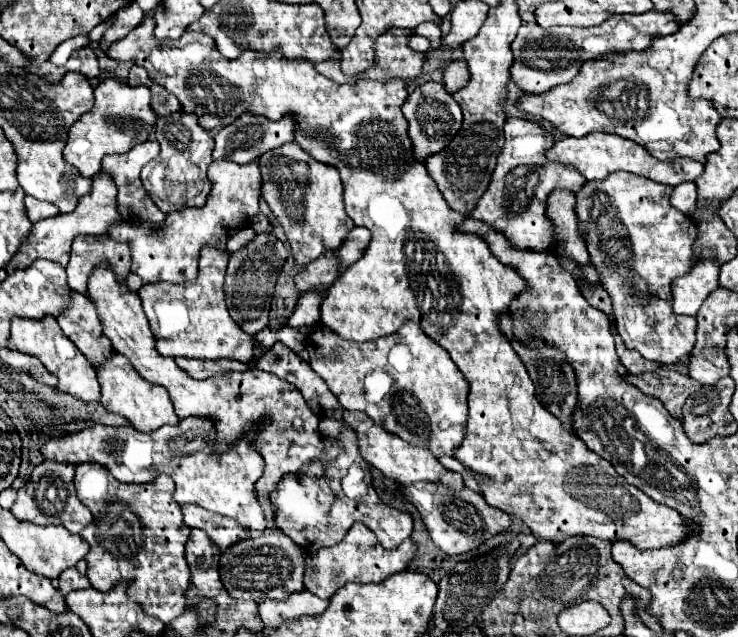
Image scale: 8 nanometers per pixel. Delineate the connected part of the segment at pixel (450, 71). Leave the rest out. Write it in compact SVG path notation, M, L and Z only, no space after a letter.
M454 60L446 66L444 70L444 88L454 94L458 90L462 90L464 86L468 86L468 66L464 60Z

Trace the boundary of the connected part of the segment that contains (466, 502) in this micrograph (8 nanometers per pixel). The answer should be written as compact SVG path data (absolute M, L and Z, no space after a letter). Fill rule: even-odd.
M418 482L410 486L398 486L398 490L406 502L418 508L432 542L450 556L470 552L472 548L478 548L480 544L484 544L488 538L508 532L512 526L512 520L506 512L488 506L482 494L466 486L452 488L444 482Z

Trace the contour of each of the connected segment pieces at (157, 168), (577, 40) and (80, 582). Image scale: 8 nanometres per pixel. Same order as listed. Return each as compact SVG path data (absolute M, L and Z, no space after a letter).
M174 112L170 116L158 118L156 140L162 148L160 156L142 168L142 184L148 196L164 214L178 212L188 206L204 206L210 194L210 180L206 176L206 170L212 162L214 140L198 124L198 118L194 114L184 112Z
M650 10L640 16L612 16L600 26L594 28L566 28L558 26L552 30L540 28L536 22L522 24L516 40L512 42L512 52L516 56L512 66L512 78L518 82L518 86L524 92L530 94L542 94L552 90L558 84L570 82L578 72L582 62L586 60L598 60L608 54L626 54L630 50L648 50L652 46L652 40L658 36L670 36L680 30L680 22L676 22L676 16L666 12Z
M68 568L68 570L64 570L62 574L60 574L60 592L66 596L68 592L72 592L72 590L80 590L80 588L86 588L86 586L90 586L90 582L88 582L88 578L84 576L84 574L78 574L76 572L76 568Z

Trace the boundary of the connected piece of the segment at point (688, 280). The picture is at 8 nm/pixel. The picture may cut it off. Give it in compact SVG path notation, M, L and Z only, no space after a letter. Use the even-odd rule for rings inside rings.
M704 260L694 264L692 272L672 282L672 296L674 296L674 310L676 314L696 316L702 302L714 292L718 284L720 264L718 260Z

